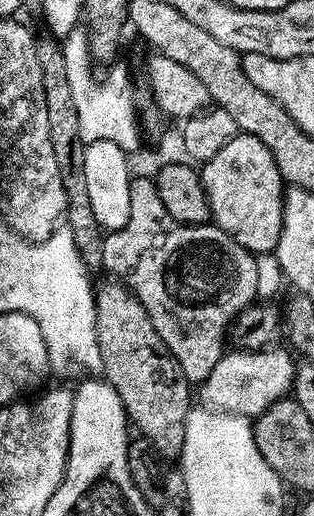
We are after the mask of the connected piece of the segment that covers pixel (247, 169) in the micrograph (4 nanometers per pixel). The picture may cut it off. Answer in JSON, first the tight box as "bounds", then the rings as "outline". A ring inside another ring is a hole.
{"bounds":[201,132,285,256],"outline":[[[242,132],[233,136],[217,156],[202,163],[201,177],[214,225],[256,256],[270,255],[279,247],[285,183],[273,160],[273,152],[257,136]]]}

